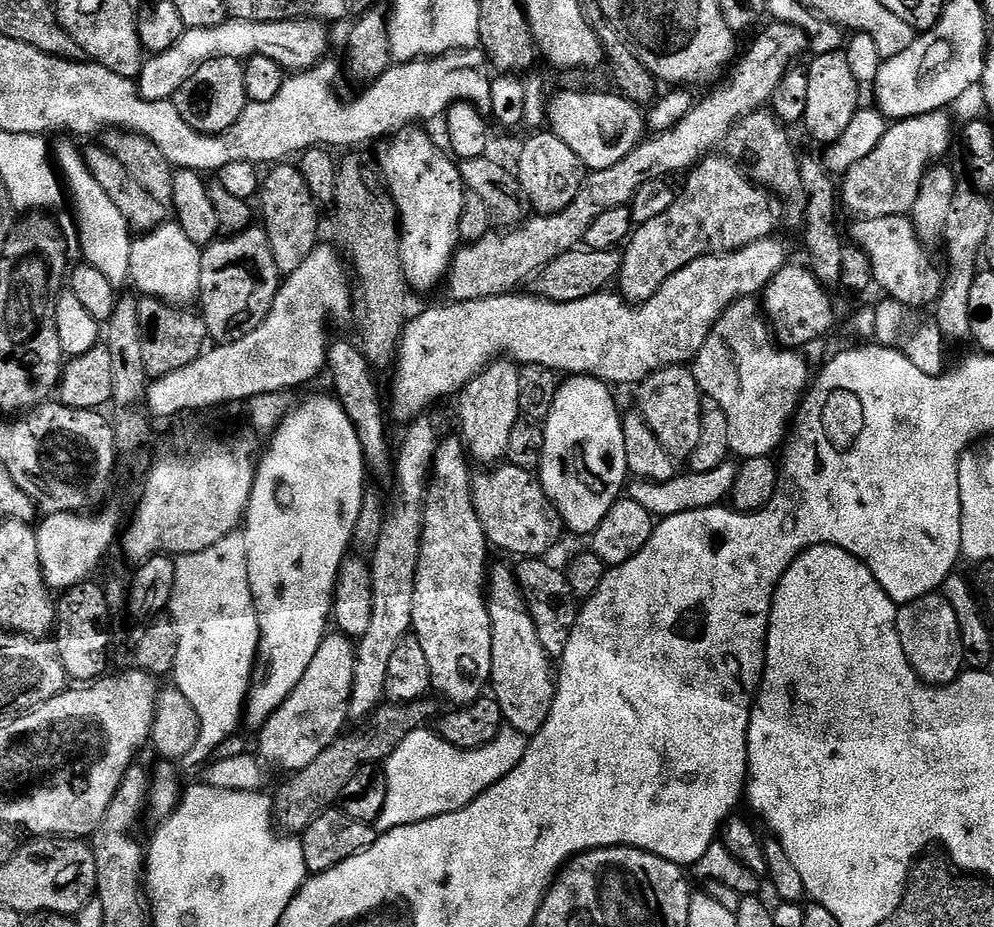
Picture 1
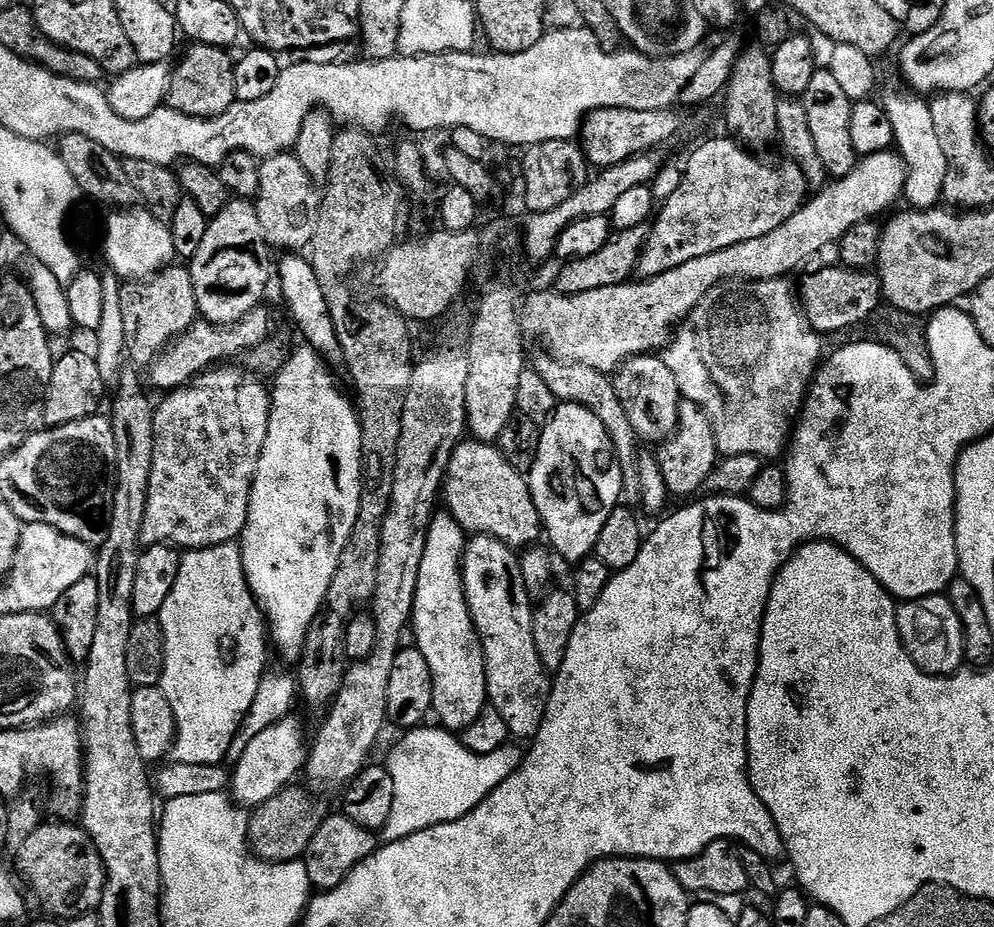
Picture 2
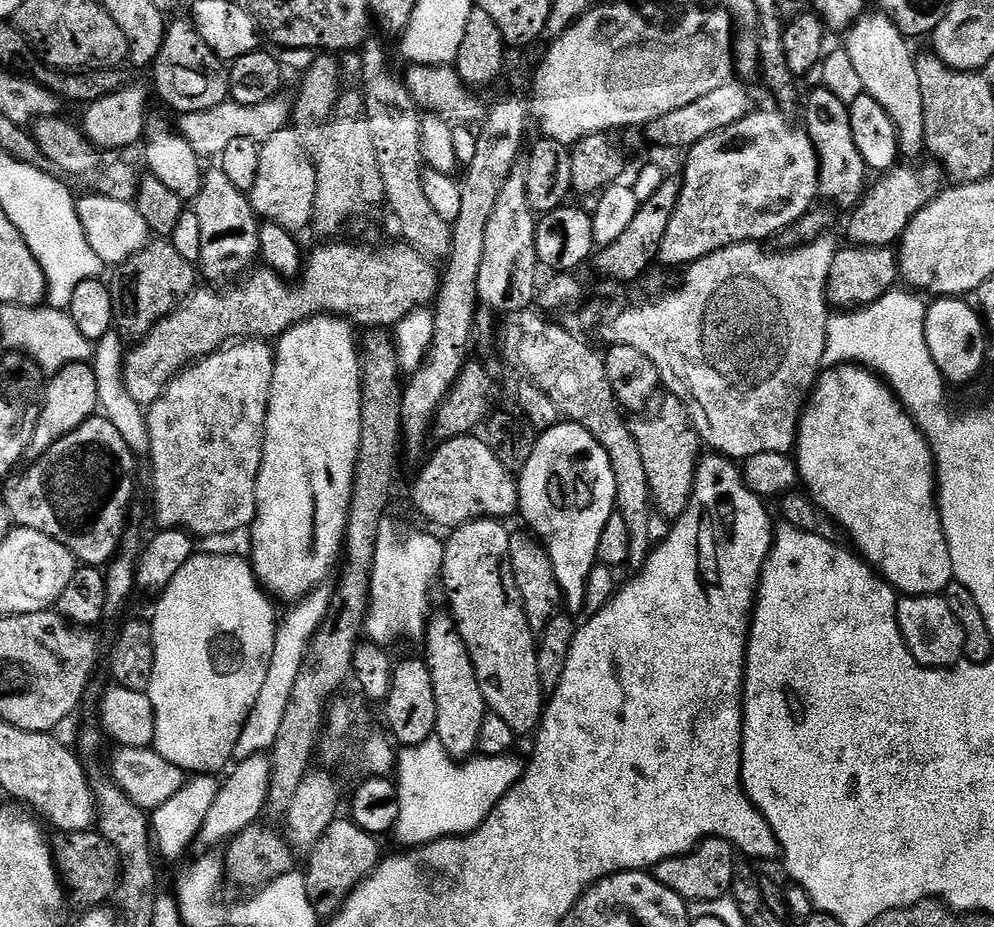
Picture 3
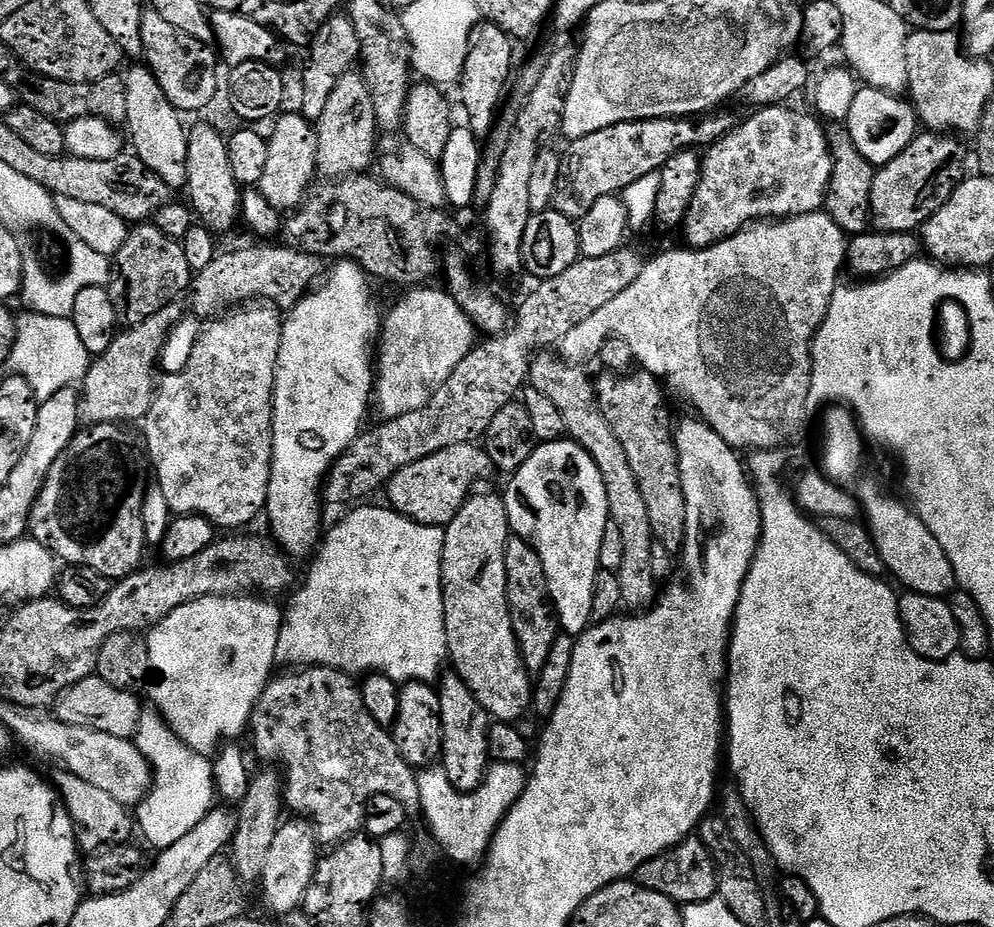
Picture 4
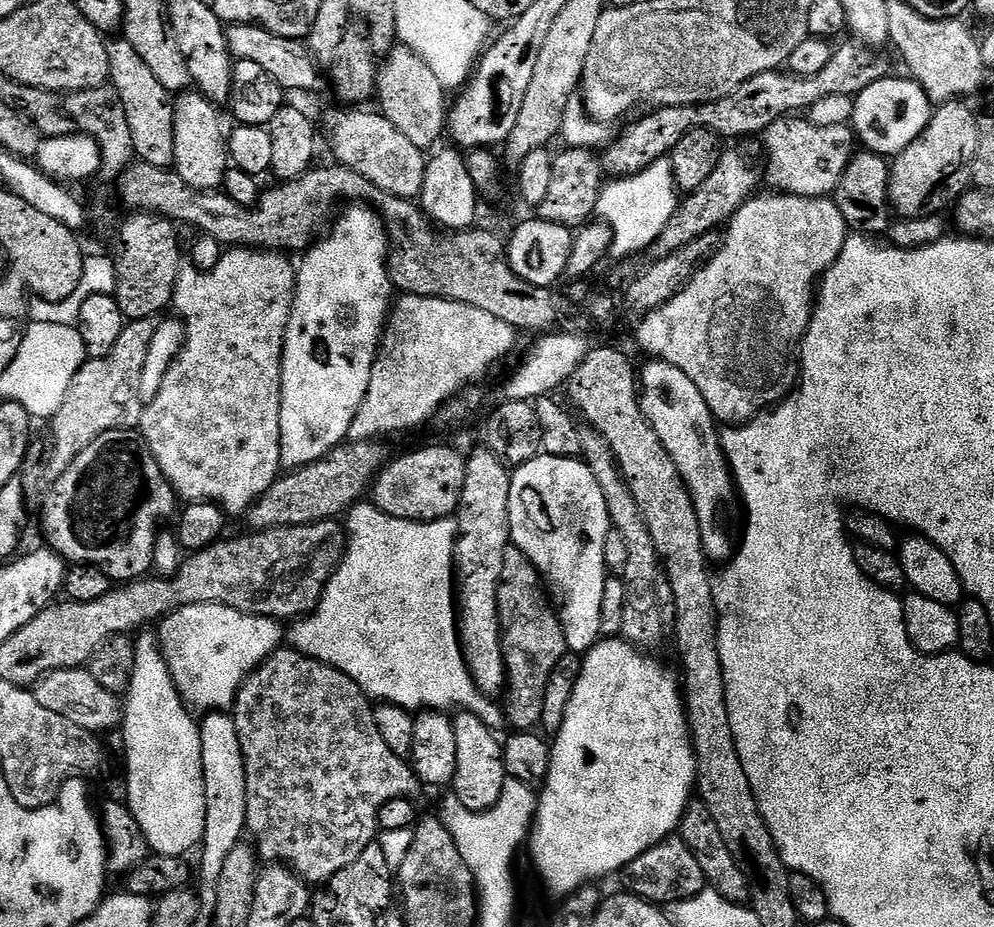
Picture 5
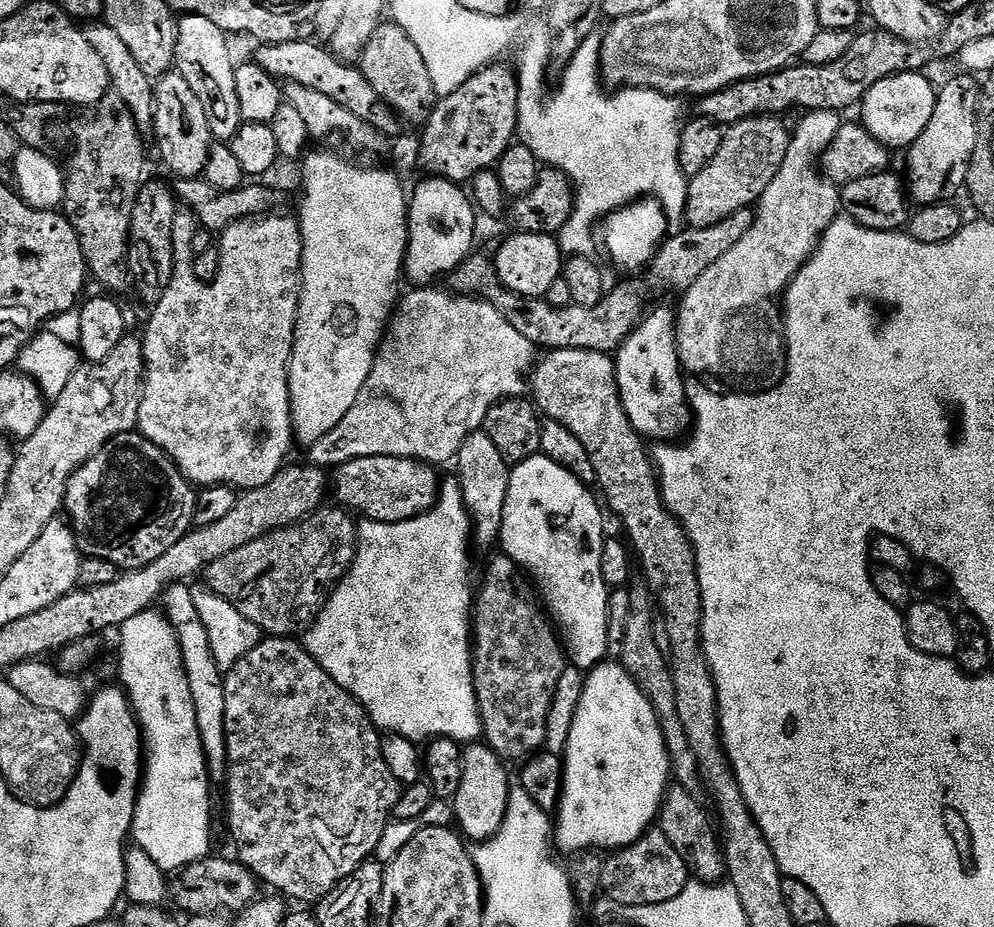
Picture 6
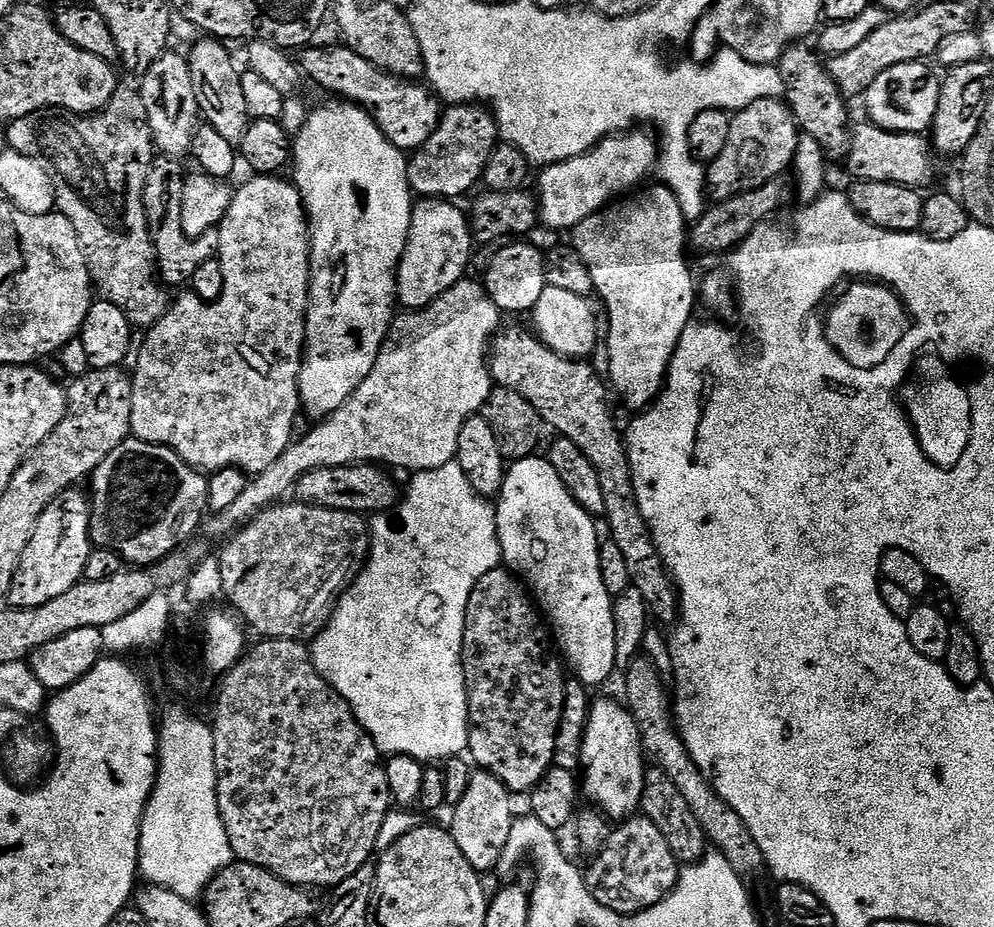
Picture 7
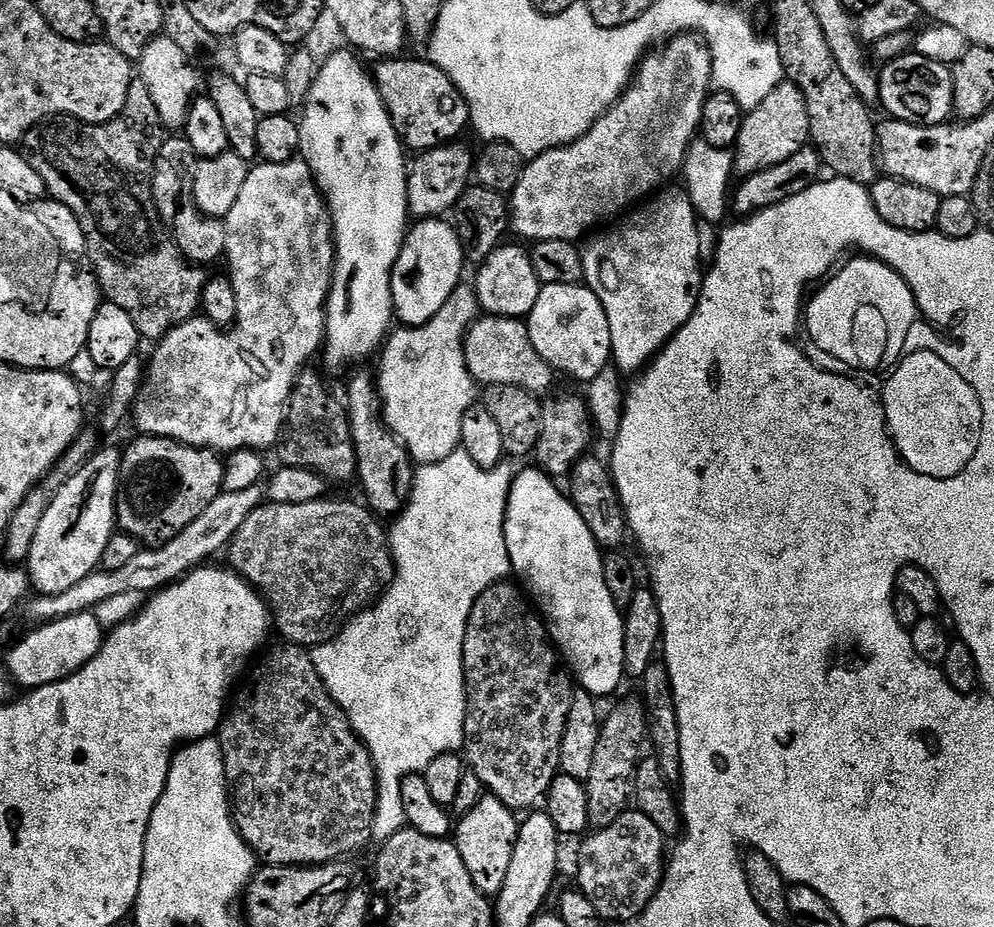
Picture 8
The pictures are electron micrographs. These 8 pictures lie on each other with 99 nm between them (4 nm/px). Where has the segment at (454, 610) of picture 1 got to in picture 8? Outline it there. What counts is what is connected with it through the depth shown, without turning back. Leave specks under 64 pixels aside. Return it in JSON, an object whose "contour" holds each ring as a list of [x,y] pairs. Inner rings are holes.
{"contour":[[[491,794],[483,796],[470,814],[455,821],[456,849],[462,854],[462,862],[466,862],[466,870],[470,870],[470,878],[474,878],[474,886],[478,886],[483,896],[494,898],[502,890],[502,882],[506,882],[506,873],[510,871],[510,858],[514,858],[514,842],[519,829],[517,813]]]}

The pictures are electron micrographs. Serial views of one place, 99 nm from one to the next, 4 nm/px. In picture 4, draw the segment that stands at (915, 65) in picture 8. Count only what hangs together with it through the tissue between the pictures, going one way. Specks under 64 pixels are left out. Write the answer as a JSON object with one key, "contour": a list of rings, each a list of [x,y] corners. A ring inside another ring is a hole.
{"contour":[[[860,86],[851,103],[846,127],[850,138],[854,138],[854,146],[858,146],[858,154],[873,166],[879,166],[898,158],[898,154],[912,144],[918,134],[918,117],[915,108],[903,95]]]}

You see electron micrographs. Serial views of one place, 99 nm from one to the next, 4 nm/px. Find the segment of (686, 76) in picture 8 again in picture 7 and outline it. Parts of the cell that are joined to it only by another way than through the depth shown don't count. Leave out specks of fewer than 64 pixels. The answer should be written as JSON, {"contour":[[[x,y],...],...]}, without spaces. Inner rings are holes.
{"contour":[[[625,130],[607,136],[589,152],[547,165],[541,171],[544,173],[540,176],[538,203],[543,227],[571,230],[595,212],[605,211],[617,198],[639,189],[645,183],[643,180],[653,175],[658,161],[657,137],[652,137],[648,130],[638,131]]]}

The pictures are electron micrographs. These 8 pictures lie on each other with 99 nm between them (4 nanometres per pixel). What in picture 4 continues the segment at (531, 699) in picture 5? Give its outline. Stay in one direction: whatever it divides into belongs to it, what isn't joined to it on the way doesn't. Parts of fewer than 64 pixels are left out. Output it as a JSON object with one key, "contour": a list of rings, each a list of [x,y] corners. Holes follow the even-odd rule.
{"contour":[[[515,534],[509,535],[506,542],[506,590],[514,622],[514,634],[518,638],[524,664],[529,672],[538,674],[542,666],[546,666],[546,657],[562,634],[562,629],[560,620],[556,617],[556,607],[552,605],[552,595],[548,589],[542,558],[538,558],[538,554],[527,540]]]}

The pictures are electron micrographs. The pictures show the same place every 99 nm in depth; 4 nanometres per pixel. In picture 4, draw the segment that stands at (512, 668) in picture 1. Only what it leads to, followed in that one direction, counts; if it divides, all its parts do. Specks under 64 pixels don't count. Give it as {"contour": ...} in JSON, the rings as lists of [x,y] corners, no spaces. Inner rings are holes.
{"contour":[[[473,491],[472,495],[465,500],[464,504],[458,510],[458,514],[444,528],[444,549],[442,550],[442,562],[440,569],[442,570],[442,590],[444,591],[444,621],[446,622],[446,642],[448,643],[448,660],[453,664],[455,673],[461,680],[466,682],[466,686],[470,686],[470,690],[474,694],[474,698],[478,698],[478,702],[484,707],[489,717],[496,722],[520,722],[524,715],[529,715],[532,706],[532,690],[534,687],[533,673],[529,672],[524,664],[524,659],[520,653],[518,646],[518,638],[514,634],[514,622],[510,614],[510,606],[508,605],[508,591],[506,590],[506,542],[510,535],[508,526],[508,515],[506,514],[506,506],[504,505],[503,495],[497,492],[480,492]]]}

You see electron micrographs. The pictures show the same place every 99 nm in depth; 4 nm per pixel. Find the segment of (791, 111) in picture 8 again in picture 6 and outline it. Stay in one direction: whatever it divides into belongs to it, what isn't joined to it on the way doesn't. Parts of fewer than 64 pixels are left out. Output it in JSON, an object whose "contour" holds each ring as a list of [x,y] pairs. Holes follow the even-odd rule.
{"contour":[[[776,114],[747,116],[742,122],[727,125],[722,146],[708,166],[688,181],[684,218],[687,227],[714,226],[737,210],[753,207],[774,180],[789,150],[790,128]]]}

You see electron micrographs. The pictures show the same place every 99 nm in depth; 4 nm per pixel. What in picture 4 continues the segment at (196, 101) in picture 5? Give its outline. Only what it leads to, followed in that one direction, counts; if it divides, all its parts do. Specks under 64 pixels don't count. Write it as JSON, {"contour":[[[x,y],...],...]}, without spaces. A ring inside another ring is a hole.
{"contour":[[[208,124],[191,125],[188,133],[188,149],[186,150],[186,174],[188,183],[186,193],[192,199],[190,208],[198,217],[199,223],[212,229],[213,233],[228,232],[241,219],[240,197],[241,185],[236,183],[230,170],[230,154],[227,139],[219,136]]]}

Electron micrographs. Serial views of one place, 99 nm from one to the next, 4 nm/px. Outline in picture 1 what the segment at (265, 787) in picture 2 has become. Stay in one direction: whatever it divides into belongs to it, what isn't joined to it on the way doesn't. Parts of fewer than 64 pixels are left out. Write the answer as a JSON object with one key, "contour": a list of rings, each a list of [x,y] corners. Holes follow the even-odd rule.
{"contour":[[[325,635],[318,646],[318,654],[314,654],[310,666],[306,666],[306,674],[302,674],[302,682],[294,686],[290,698],[286,698],[286,702],[282,702],[282,706],[278,706],[275,714],[264,723],[263,728],[259,729],[260,752],[258,751],[258,756],[265,765],[273,764],[274,767],[281,768],[284,774],[301,772],[303,768],[310,766],[310,762],[314,762],[314,758],[318,758],[318,754],[322,754],[322,750],[326,750],[333,742],[340,739],[345,731],[344,722],[348,722],[350,718],[348,703],[354,686],[356,650],[357,645],[347,636]]]}

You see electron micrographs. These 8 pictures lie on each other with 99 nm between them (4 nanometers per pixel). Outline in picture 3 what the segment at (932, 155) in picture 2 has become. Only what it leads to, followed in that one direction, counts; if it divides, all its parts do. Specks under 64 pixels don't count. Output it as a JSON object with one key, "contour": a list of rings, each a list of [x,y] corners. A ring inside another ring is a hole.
{"contour":[[[880,12],[863,13],[846,34],[846,49],[863,84],[864,92],[874,98],[895,124],[901,157],[925,155],[925,114],[922,88],[911,44],[888,16]]]}

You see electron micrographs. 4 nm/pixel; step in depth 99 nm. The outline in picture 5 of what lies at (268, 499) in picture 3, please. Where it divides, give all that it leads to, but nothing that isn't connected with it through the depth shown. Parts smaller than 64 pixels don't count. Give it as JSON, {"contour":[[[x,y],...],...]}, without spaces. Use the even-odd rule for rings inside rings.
{"contour":[[[348,206],[336,225],[331,225],[332,233],[328,237],[317,239],[316,243],[303,253],[301,264],[296,273],[296,287],[290,296],[288,329],[284,335],[284,353],[280,363],[280,463],[285,469],[301,468],[348,440],[350,422],[366,398],[366,386],[370,386],[370,370],[376,361],[376,350],[380,347],[380,337],[384,335],[384,325],[388,323],[390,309],[394,304],[394,289],[388,277],[388,243],[383,221],[371,207]]]}

